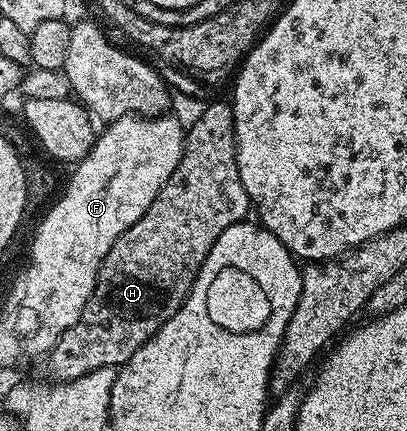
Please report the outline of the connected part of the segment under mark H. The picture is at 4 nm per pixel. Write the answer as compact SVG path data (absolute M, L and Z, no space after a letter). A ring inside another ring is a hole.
M213 101L195 119L194 126L185 130L186 146L180 163L176 171L172 171L168 183L164 183L152 207L148 207L148 211L144 211L144 215L140 215L140 219L136 219L136 223L132 223L132 227L128 227L128 231L124 231L124 235L112 243L112 251L104 255L96 287L80 319L76 319L76 323L72 323L72 327L68 327L68 331L64 331L64 335L60 335L60 339L51 347L48 362L59 382L78 379L97 368L120 367L132 359L132 355L136 355L136 351L140 351L140 347L144 347L144 343L148 343L148 339L160 331L162 324L176 315L190 293L208 251L212 251L212 243L216 243L216 239L220 239L228 227L247 220L252 206L249 195L244 191L244 183L240 183L240 171L236 167L234 107L227 102L225 105L222 101Z

